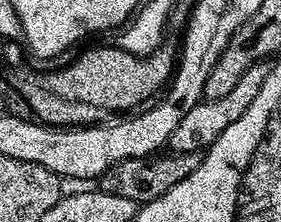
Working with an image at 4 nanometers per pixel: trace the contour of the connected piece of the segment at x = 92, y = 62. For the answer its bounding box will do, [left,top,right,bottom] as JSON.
[41,44,177,112]

